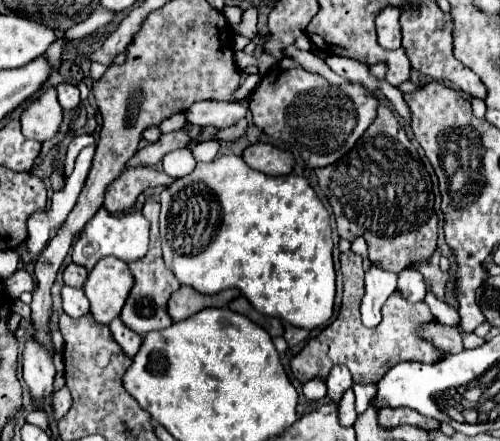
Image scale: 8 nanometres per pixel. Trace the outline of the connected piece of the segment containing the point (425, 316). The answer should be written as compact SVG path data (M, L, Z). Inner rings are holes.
M346 251L340 255L340 263L342 263L340 269L344 275L344 297L342 297L342 307L338 311L336 321L332 321L324 331L320 331L320 335L308 341L308 345L290 361L292 373L300 383L306 383L314 377L326 379L334 365L346 365L350 369L354 383L377 383L391 367L400 361L438 363L442 359L440 349L418 335L420 325L434 321L434 315L430 313L430 307L426 305L426 301L410 303L406 301L406 297L402 297L402 293L394 291L390 303L386 303L384 307L384 319L380 327L368 329L360 321L360 299L364 295L362 257L352 251Z

